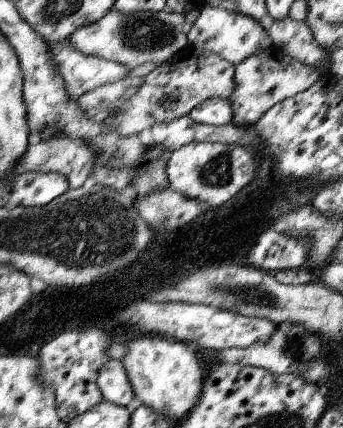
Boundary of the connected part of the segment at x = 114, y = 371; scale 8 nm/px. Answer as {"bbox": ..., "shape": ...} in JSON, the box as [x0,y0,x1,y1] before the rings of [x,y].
{"bbox":[97,360,134,407],"shape":[[[107,360],[97,372],[97,387],[104,400],[127,407],[134,398],[131,382],[121,360]]]}

